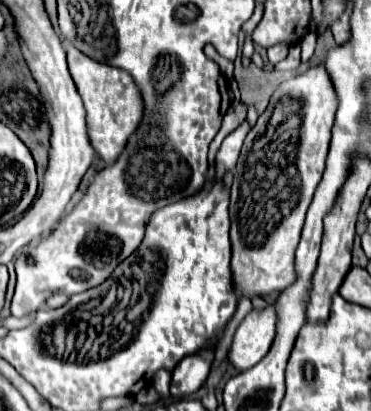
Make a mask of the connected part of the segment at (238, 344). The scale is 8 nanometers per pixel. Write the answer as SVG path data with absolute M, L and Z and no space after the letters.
M269 303L265 309L249 311L235 331L229 361L239 371L253 367L271 349L275 333L277 333L277 311L273 303Z

